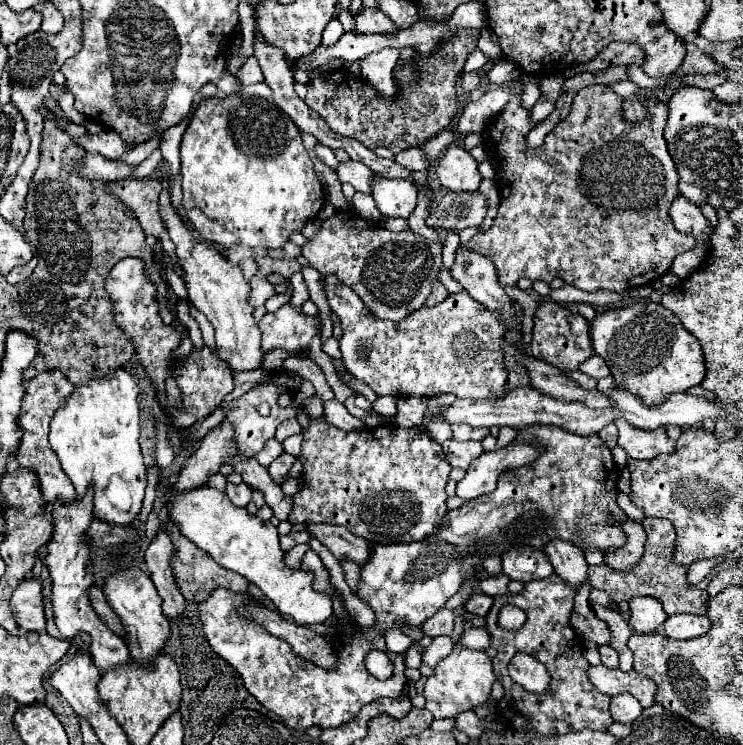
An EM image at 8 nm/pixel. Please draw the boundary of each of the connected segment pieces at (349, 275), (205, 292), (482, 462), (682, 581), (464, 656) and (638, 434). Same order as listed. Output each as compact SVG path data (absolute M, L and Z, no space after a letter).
M336 210L334 216L322 222L320 232L306 246L302 246L302 256L320 274L336 274L346 286L350 286L360 296L360 300L376 318L400 322L426 304L432 292L432 284L438 280L438 272L442 268L442 242L430 242L412 228L402 232L390 232L384 226L364 222L352 212Z
M160 170L160 180L164 184L164 190L160 194L160 216L166 222L166 228L170 232L172 242L176 244L176 256L184 268L188 298L212 322L212 326L216 330L218 356L224 362L228 362L234 370L258 368L262 364L264 352L260 350L260 330L252 318L254 308L248 304L250 286L242 278L242 270L238 266L230 264L212 244L194 240L194 236L184 226L182 218L176 214L176 210L170 204L170 194L168 194L164 170Z
M516 440L494 452L484 452L466 470L466 476L456 486L456 494L466 502L482 494L488 494L496 488L496 482L504 472L532 464L540 456L540 452L544 452L542 446L524 444L522 440Z
M648 518L648 520L644 520L642 526L648 532L648 538L646 538L644 556L638 562L638 566L634 566L634 570L630 570L630 572L614 572L606 564L590 566L590 572L588 572L590 584L598 590L608 592L614 598L614 602L624 602L624 600L628 602L634 596L652 596L664 604L664 612L668 616L680 614L680 612L704 616L708 610L710 596L704 590L690 586L686 582L686 568L676 566L672 562L672 550L674 550L674 540L676 540L676 530L672 528L672 522L664 520L664 518Z
M454 646L450 656L438 662L434 674L424 684L424 698L426 710L434 718L454 718L460 712L474 710L478 704L490 698L490 688L496 676L492 672L492 662L482 650L468 650L462 646Z
M616 420L618 426L618 446L626 450L630 458L652 460L658 454L670 454L676 448L676 442L666 436L664 428L656 428L652 432L630 426L626 420Z

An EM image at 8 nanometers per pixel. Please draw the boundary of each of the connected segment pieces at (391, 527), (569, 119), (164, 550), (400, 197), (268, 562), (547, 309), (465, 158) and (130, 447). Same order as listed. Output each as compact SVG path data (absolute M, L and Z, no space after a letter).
M312 418L310 426L304 430L304 444L302 444L302 458L304 458L304 488L294 494L294 506L290 512L288 522L290 524L338 524L348 528L352 534L356 536L366 536L368 540L378 544L395 544L401 542L414 541L414 538L426 538L432 532L436 532L440 528L440 524L444 522L444 516L448 514L448 506L446 506L446 482L448 482L448 474L452 470L452 466L448 464L444 450L440 444L436 444L424 430L424 426L420 428L402 428L396 426L394 422L386 422L376 426L374 430L364 430L364 432L344 432L332 424L328 424L324 418Z
M594 84L594 86L588 86L588 88L582 88L576 96L574 96L574 102L572 102L572 110L570 114L560 120L554 130L544 138L544 144L536 150L526 150L524 148L524 136L534 128L534 124L530 122L530 112L520 108L520 94L514 96L500 114L496 114L486 130L488 130L488 140L486 140L486 150L492 150L490 154L494 156L494 162L502 168L498 180L496 180L496 186L500 190L500 208L498 208L498 216L494 220L494 226L484 232L484 234L476 234L470 242L468 242L468 248L472 248L474 252L480 252L482 256L488 256L494 266L496 266L496 272L498 272L498 280L502 284L510 284L514 286L520 278L530 278L530 280L544 280L544 282L552 282L556 276L562 278L566 284L570 286L576 286L580 290L586 290L586 292L594 292L594 290L616 290L616 292L622 292L622 290L630 290L634 286L646 286L646 284L652 284L654 280L658 280L662 274L668 272L672 260L683 252L687 252L693 249L696 245L696 240L692 234L684 234L680 230L674 228L672 220L668 218L668 206L670 206L670 198L668 194L678 194L678 188L676 188L676 182L678 182L678 174L676 174L676 168L674 168L674 162L668 154L668 148L666 148L666 140L664 140L664 124L666 124L666 118L668 118L668 108L662 104L662 102L648 102L648 108L650 108L650 114L640 122L640 124L630 124L624 120L622 112L620 112L620 104L622 104L622 98L616 96L612 90L608 90L606 86L602 84Z
M162 526L154 540L150 542L144 560L150 572L150 578L162 596L162 610L168 618L176 618L184 610L184 596L178 590L178 584L172 576L172 556L176 554L174 544L168 536L168 530Z
M376 174L372 182L372 196L384 216L408 218L416 208L416 194L412 180L390 180Z
M210 486L190 490L180 496L166 490L166 508L168 516L176 520L186 538L204 548L220 566L246 576L276 604L282 614L292 616L296 624L324 624L326 618L330 618L332 596L312 588L314 574L310 570L286 566L286 552L280 548L278 532L272 522L264 522L258 516L248 514L246 508L232 506L226 494Z
M552 300L542 302L534 314L530 350L532 350L532 356L550 362L564 374L578 370L578 364L588 360L594 354L592 340L590 340L590 322L584 316L574 314L572 310L568 310L558 302L552 302Z
M450 146L440 156L436 176L440 186L450 192L476 192L482 182L476 160L458 146Z
M124 368L110 372L102 378L92 376L84 384L74 386L72 396L64 400L64 404L54 412L50 422L50 446L58 454L64 472L72 480L76 494L84 496L88 484L94 486L94 516L106 520L110 524L130 524L136 520L144 488L146 488L146 468L142 462L142 452L138 446L140 436L140 414L138 414L138 386Z

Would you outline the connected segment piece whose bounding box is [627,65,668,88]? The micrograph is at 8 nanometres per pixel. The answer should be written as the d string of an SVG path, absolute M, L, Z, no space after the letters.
M628 65L627 73L629 80L636 83L640 88L652 88L652 86L660 86L664 84L668 78L662 76L662 78L648 78L648 75L644 73L642 67L637 65Z

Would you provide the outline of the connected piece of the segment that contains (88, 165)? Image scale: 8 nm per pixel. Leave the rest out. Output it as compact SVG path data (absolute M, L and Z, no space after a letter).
M86 154L84 164L80 166L78 174L82 174L88 180L106 180L106 182L116 182L116 180L126 180L132 176L136 166L130 166L122 160L108 160L104 156L96 154Z

